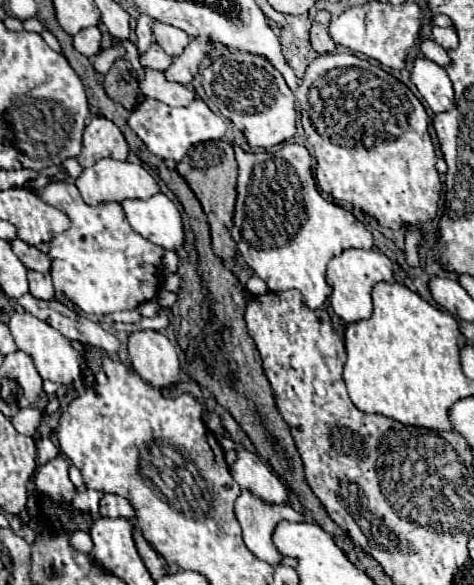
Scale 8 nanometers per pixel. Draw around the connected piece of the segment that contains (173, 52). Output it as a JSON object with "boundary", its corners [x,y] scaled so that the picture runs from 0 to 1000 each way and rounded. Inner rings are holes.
{"boundary":[[[335,36],[323,39],[323,63],[327,63],[327,74],[361,97],[378,97],[399,77],[399,63],[390,60],[390,53]]]}

